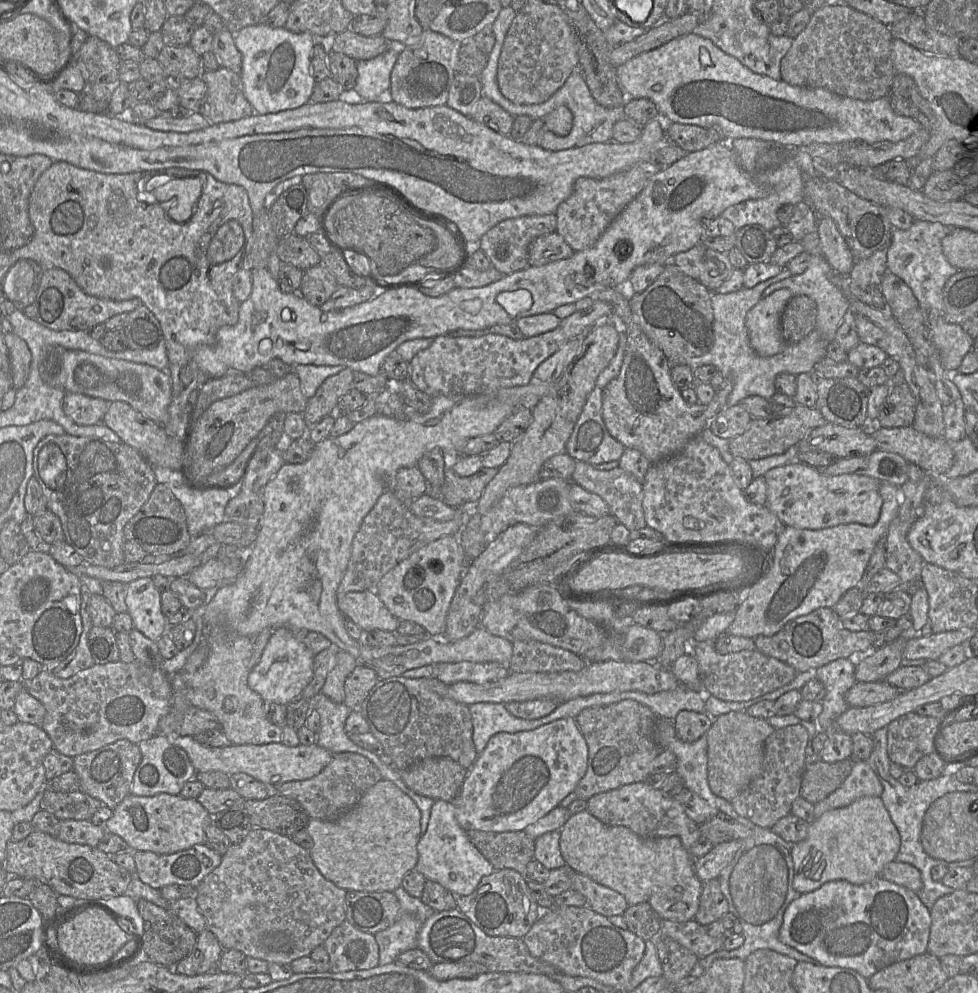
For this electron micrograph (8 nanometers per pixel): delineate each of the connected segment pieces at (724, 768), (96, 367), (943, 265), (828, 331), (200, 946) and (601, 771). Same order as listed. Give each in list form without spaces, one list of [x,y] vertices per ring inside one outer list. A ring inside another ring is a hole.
[[[731,711],[714,719],[705,734],[707,779],[714,795],[731,802],[761,773],[764,744],[774,730],[767,719],[752,717],[745,711]]]
[[[51,345],[41,353],[39,374],[47,385],[60,388],[66,393],[81,393],[108,402],[123,401],[160,425],[168,421],[171,379],[168,372],[155,367]]]
[[[916,220],[907,230],[894,230],[888,251],[888,271],[902,279],[912,290],[919,306],[927,315],[927,330],[930,320],[942,315],[943,288],[948,279],[959,271],[946,259],[942,240],[953,228],[938,222]]]
[[[812,255],[807,269],[802,274],[771,284],[763,292],[762,297],[769,297],[775,291],[786,288],[791,290],[795,295],[806,295],[814,300],[818,308],[815,329],[828,343],[830,343],[835,339],[837,330],[841,326],[844,316],[850,308],[848,298],[844,295],[841,288],[833,282],[833,273],[838,274],[832,269],[823,255]]]
[[[205,930],[197,934],[197,942],[192,952],[180,960],[174,969],[177,973],[196,976],[216,970],[224,949],[215,935]]]
[[[622,700],[585,708],[575,720],[588,746],[587,769],[573,791],[578,800],[587,801],[594,795],[647,779],[650,763],[661,751],[655,739],[657,718],[648,707],[633,700]]]

